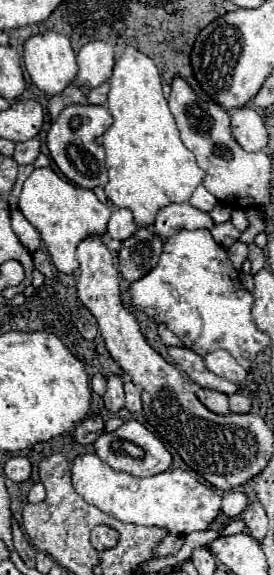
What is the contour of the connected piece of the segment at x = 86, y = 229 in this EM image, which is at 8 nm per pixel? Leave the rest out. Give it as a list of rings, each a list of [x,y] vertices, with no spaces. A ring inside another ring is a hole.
[[[50,167],[34,169],[32,175],[24,181],[22,193],[18,197],[18,207],[22,215],[36,227],[40,233],[52,263],[60,273],[74,273],[78,269],[76,247],[88,235],[104,235],[106,223],[110,219],[110,207],[100,203],[94,191],[72,185],[70,181],[56,175]]]

